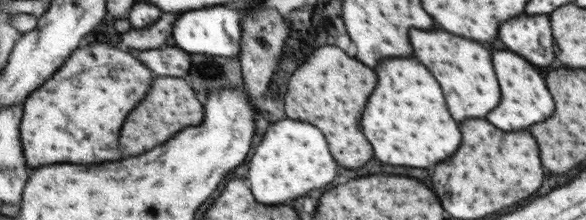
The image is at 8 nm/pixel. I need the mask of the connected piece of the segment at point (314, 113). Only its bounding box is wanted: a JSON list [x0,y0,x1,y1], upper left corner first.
[286,45,376,169]

